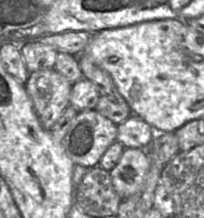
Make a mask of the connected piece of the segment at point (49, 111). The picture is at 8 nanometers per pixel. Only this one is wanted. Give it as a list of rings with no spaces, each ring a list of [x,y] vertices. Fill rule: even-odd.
[[[55,68],[31,72],[25,89],[31,98],[41,126],[51,131],[70,105],[73,84]]]

